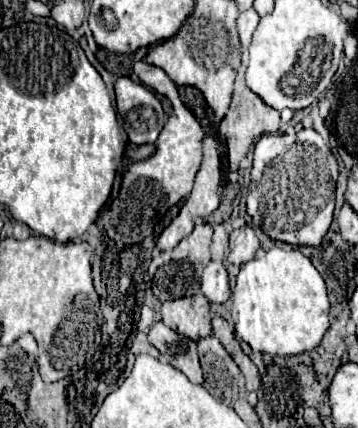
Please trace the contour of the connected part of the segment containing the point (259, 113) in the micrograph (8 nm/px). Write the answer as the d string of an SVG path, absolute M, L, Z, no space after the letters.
M245 62L241 64L241 68L237 70L237 78L235 78L235 90L233 90L233 102L229 106L227 116L221 120L219 126L221 134L227 140L227 148L229 148L229 168L231 172L235 172L239 168L239 162L243 156L247 156L251 144L255 140L259 140L263 134L273 134L279 130L279 112L271 106L267 106L247 84L245 84Z

